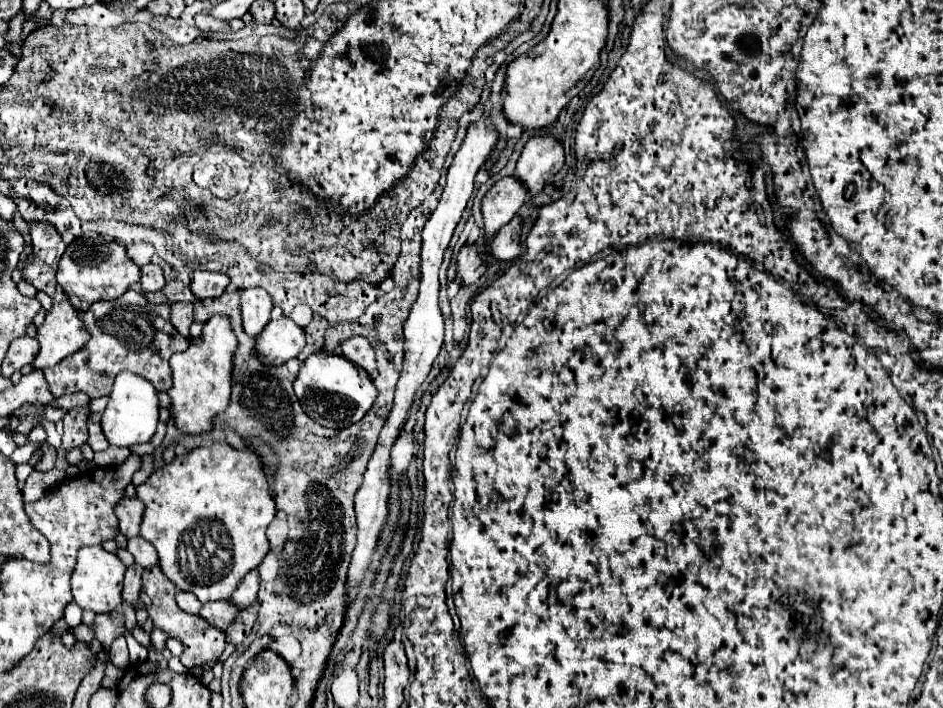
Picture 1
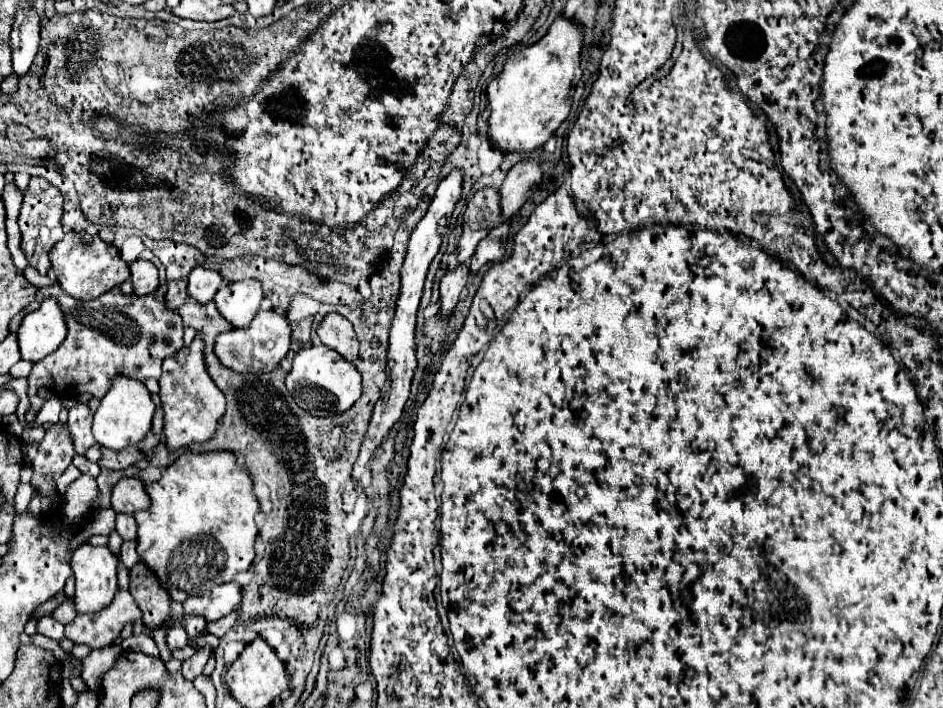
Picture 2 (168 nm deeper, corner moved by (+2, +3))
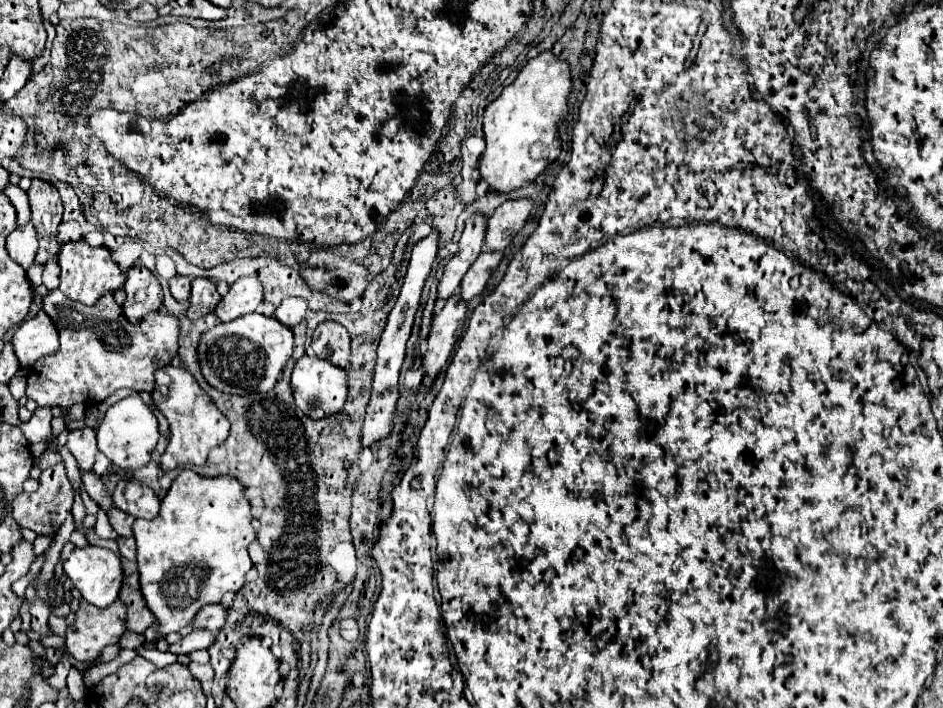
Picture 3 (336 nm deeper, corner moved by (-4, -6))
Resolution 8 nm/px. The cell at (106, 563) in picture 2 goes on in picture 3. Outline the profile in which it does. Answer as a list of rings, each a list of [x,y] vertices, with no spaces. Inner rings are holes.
[[[87,545],[87,547],[81,547],[81,549],[75,547],[71,551],[71,557],[63,563],[63,571],[71,579],[75,589],[79,589],[83,599],[97,605],[97,607],[107,607],[119,597],[123,571],[121,571],[119,555],[115,551],[109,551],[109,549],[103,549],[103,547],[93,547],[93,545]]]

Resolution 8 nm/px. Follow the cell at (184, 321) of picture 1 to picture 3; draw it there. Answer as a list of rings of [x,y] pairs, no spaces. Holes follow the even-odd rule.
[[[175,275],[173,279],[169,279],[169,287],[171,287],[171,295],[177,301],[187,301],[189,291],[191,291],[191,279],[187,279],[183,275]]]

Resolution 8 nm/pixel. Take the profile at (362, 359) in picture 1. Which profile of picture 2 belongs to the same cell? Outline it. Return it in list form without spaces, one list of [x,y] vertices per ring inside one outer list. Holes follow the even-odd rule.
[[[331,312],[325,316],[325,320],[319,324],[317,334],[321,342],[333,350],[337,350],[345,360],[357,362],[359,358],[359,340],[353,330],[353,324],[343,318],[337,312]]]

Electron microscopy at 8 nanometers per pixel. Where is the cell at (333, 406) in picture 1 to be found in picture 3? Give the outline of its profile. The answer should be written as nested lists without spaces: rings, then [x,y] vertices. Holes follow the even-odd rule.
[[[303,355],[293,367],[291,389],[299,409],[313,419],[321,419],[343,409],[347,401],[347,373],[345,369],[339,369],[333,363],[327,363],[315,355]]]

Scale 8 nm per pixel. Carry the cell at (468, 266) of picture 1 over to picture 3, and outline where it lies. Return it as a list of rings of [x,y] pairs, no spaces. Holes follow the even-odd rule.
[[[453,295],[451,299],[447,299],[441,313],[433,319],[427,339],[427,351],[423,355],[423,371],[425,371],[423,387],[435,381],[437,373],[447,363],[455,341],[463,335],[465,313],[467,303],[459,295]]]

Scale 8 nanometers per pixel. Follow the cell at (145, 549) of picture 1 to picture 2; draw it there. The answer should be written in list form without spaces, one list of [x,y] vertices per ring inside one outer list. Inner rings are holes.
[[[117,514],[117,528],[115,530],[123,540],[135,540],[137,538],[137,524],[135,524],[133,516]]]

